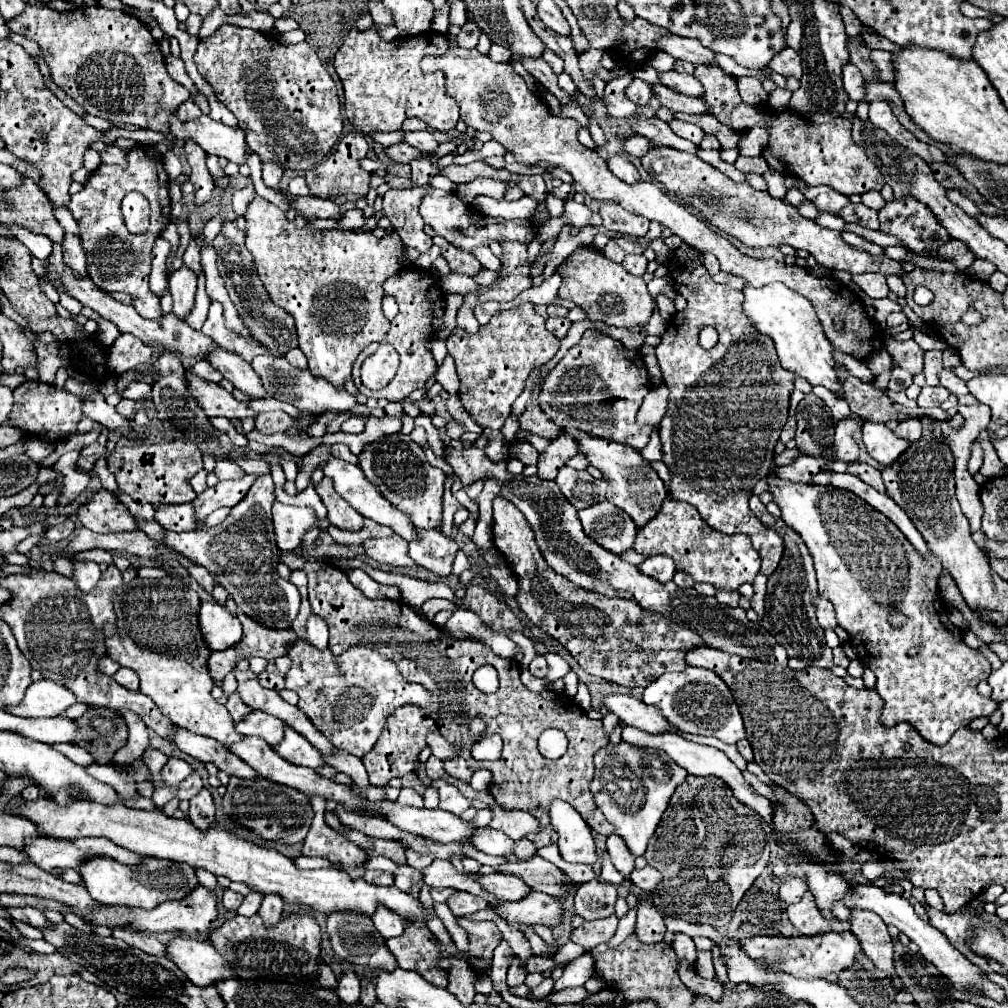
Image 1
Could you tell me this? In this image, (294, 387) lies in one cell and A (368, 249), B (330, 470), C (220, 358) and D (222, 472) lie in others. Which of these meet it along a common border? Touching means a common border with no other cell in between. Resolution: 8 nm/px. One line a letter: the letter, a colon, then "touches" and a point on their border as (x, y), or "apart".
A: touches (324, 378)
B: apart
C: touches (261, 380)
D: apart

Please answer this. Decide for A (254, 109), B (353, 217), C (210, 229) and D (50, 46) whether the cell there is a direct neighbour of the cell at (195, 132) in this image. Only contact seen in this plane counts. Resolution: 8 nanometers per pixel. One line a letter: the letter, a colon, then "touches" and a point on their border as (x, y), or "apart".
A: touches (245, 138)
B: apart
C: apart
D: touches (168, 123)

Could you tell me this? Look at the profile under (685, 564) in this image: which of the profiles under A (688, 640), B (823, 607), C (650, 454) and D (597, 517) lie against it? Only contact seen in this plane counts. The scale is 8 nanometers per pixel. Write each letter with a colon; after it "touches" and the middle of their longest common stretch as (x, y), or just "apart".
A: apart
B: apart
C: apart
D: touches (635, 538)

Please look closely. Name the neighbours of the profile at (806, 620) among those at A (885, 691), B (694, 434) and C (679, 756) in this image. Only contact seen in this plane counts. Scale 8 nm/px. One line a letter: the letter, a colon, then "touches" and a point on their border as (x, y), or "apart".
A: touches (806, 548)
B: touches (768, 528)
C: apart

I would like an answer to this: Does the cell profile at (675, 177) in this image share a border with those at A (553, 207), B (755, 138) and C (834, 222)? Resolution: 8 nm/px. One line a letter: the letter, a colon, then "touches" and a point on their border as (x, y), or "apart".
A: apart
B: apart
C: touches (827, 227)

